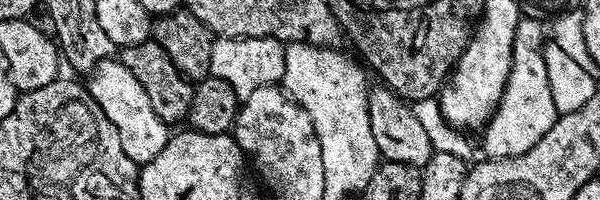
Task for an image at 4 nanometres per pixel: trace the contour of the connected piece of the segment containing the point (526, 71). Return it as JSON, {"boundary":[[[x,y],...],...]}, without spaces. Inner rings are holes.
{"boundary":[[[520,18],[513,33],[513,57],[507,84],[501,101],[495,108],[495,114],[487,120],[482,132],[482,154],[488,159],[504,159],[533,149],[533,145],[537,145],[537,141],[541,141],[545,133],[549,133],[556,121],[557,112],[550,93],[549,74],[543,56],[544,42],[544,24],[537,19]]]}

